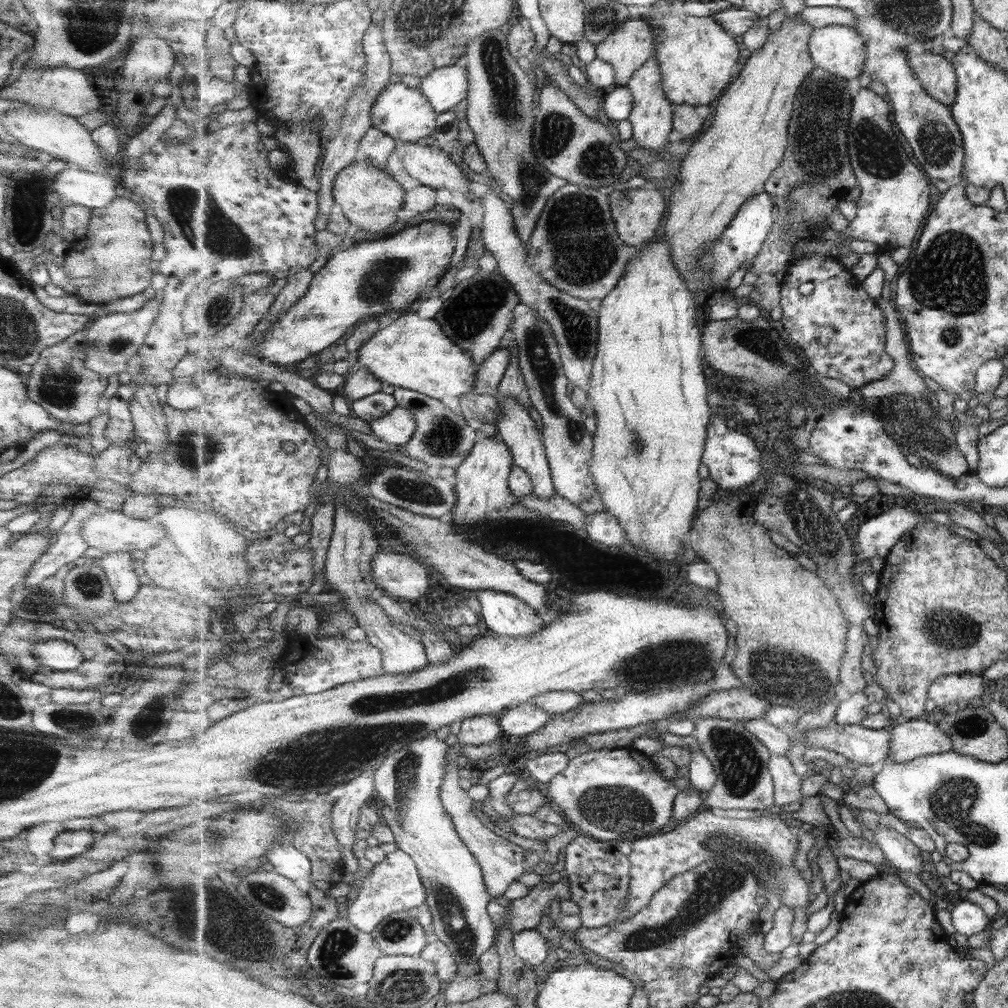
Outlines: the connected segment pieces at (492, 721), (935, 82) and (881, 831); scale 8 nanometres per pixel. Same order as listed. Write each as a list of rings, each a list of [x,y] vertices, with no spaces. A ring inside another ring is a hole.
[[[489,714],[462,720],[458,731],[460,742],[473,746],[489,744],[503,736],[500,716]]]
[[[919,48],[907,49],[906,57],[923,88],[935,100],[947,105],[955,102],[958,80],[952,60],[942,54],[922,52]]]
[[[877,825],[873,833],[876,844],[883,850],[890,865],[902,872],[923,873],[921,850],[909,838],[885,825]]]

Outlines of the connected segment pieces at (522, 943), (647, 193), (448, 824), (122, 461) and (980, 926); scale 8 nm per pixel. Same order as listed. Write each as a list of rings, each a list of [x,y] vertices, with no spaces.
[[[525,930],[517,933],[513,937],[513,946],[517,956],[531,967],[541,966],[549,958],[547,939],[543,938],[538,931]]]
[[[647,186],[609,192],[613,200],[612,215],[617,221],[621,240],[633,247],[651,242],[661,226],[665,198],[659,190]]]
[[[435,732],[412,742],[393,756],[388,756],[376,769],[375,790],[378,800],[383,804],[382,819],[395,835],[396,845],[400,851],[413,858],[417,864],[419,876],[423,878],[427,889],[427,904],[433,918],[434,929],[431,936],[445,942],[452,950],[459,968],[458,975],[479,976],[481,974],[481,956],[496,944],[500,924],[492,919],[488,906],[492,902],[485,886],[484,872],[478,859],[469,851],[465,842],[457,833],[451,815],[443,808],[440,797],[441,785],[449,765],[447,756],[454,750],[443,740],[435,736]]]
[[[134,438],[132,441],[134,444],[126,444],[126,446],[111,444],[94,456],[92,470],[99,479],[111,480],[111,482],[125,487],[129,484],[131,476],[127,472],[127,464],[129,455],[133,453],[138,440]]]
[[[966,897],[952,910],[952,921],[958,932],[966,937],[979,934],[981,930],[989,928],[989,924],[991,924],[983,907],[975,902],[969,902]]]

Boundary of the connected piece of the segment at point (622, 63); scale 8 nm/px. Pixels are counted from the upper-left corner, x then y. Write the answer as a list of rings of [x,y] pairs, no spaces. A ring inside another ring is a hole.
[[[643,18],[626,20],[595,46],[596,58],[611,63],[617,73],[617,86],[628,86],[632,76],[656,50],[652,24]]]

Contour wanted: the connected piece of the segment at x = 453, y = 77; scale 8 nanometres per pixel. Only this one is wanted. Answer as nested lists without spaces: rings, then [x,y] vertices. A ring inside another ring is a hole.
[[[453,65],[434,70],[421,78],[420,88],[438,112],[447,112],[467,100],[469,94],[468,68]]]

